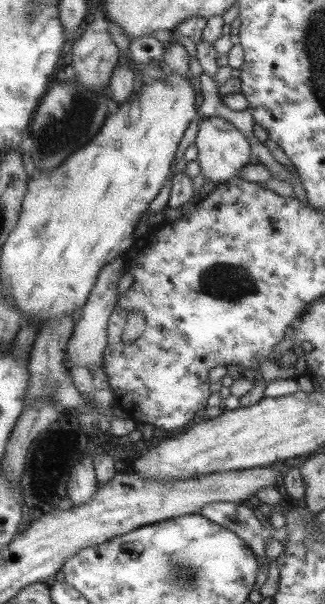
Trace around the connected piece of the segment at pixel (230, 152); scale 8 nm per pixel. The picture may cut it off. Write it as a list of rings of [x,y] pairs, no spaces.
[[[208,117],[196,120],[197,133],[195,146],[197,148],[199,174],[204,176],[204,182],[214,184],[214,187],[226,180],[236,177],[238,170],[250,162],[250,145],[247,139],[228,120],[221,117]]]

